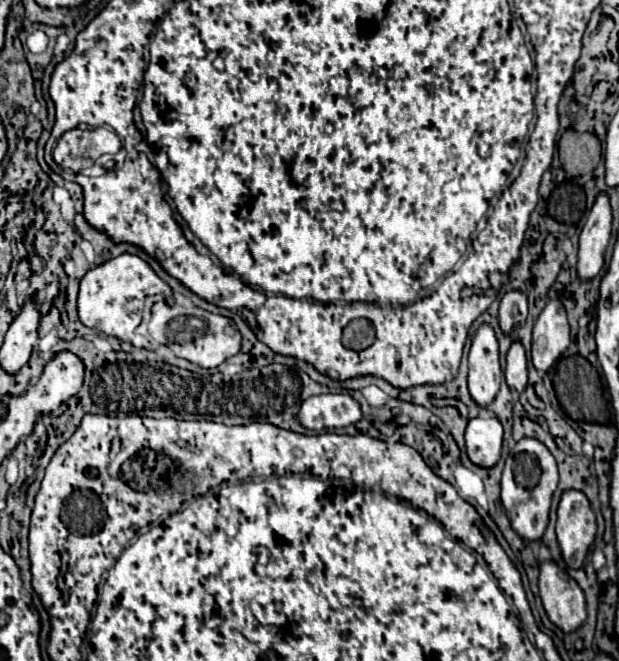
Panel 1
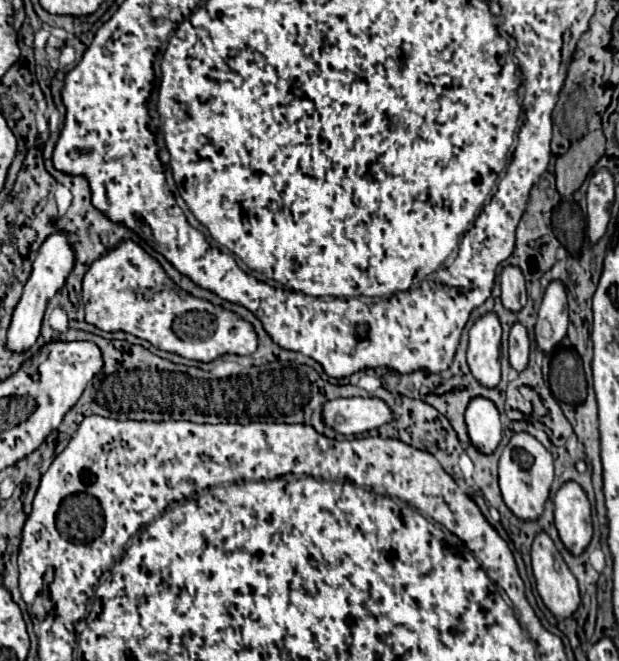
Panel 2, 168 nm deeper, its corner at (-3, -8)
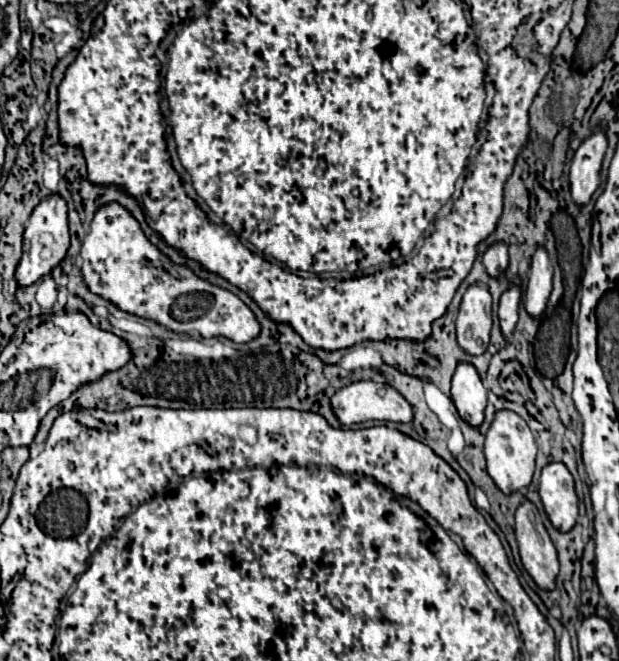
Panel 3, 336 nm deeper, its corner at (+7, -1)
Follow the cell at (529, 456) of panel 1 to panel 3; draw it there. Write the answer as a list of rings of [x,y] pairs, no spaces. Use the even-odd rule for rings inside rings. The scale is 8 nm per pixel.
[[[498,411],[486,435],[484,455],[488,463],[488,475],[492,477],[492,481],[502,493],[512,495],[532,483],[532,475],[536,469],[536,453],[538,453],[538,447],[526,421],[512,411]]]

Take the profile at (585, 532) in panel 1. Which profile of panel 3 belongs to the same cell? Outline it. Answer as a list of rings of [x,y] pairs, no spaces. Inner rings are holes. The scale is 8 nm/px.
[[[550,463],[542,469],[538,493],[552,525],[560,533],[570,531],[578,519],[578,497],[574,479],[564,463]]]

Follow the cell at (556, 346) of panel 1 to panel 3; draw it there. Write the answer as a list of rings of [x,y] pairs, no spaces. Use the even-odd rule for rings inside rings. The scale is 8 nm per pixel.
[[[536,249],[532,255],[528,287],[524,297],[524,307],[532,319],[540,319],[548,307],[552,293],[552,265],[544,249]]]

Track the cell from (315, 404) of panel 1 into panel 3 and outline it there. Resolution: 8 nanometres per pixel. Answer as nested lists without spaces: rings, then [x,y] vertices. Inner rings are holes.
[[[358,381],[350,383],[336,397],[332,397],[332,411],[336,413],[338,421],[342,425],[354,425],[364,421],[394,421],[394,423],[408,423],[412,421],[412,407],[410,403],[392,387],[386,383],[374,383],[374,381]]]

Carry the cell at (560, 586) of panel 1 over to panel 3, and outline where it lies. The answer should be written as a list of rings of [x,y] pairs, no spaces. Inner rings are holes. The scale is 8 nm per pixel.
[[[522,503],[516,511],[516,539],[520,549],[520,559],[524,569],[536,581],[542,591],[556,589],[556,577],[560,571],[556,547],[550,541],[538,509],[532,503]]]

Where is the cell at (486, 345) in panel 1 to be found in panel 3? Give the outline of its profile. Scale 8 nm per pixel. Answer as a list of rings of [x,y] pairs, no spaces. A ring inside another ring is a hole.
[[[470,285],[462,297],[456,317],[458,345],[472,355],[482,355],[490,343],[492,297],[486,287]]]

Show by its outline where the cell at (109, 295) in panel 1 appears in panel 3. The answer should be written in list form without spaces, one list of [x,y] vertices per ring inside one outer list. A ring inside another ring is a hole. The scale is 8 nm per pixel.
[[[118,203],[104,205],[96,211],[80,257],[86,287],[120,311],[150,319],[174,333],[198,333],[204,339],[226,337],[234,343],[248,343],[260,333],[254,313],[240,297],[204,283],[186,267],[174,265],[144,237],[138,221]]]

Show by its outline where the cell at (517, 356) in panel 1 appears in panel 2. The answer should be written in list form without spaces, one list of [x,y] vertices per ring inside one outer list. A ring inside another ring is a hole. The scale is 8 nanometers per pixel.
[[[516,322],[512,326],[508,342],[510,342],[510,364],[512,364],[512,368],[516,368],[520,372],[526,368],[528,352],[530,352],[530,340],[528,340],[524,324]]]

